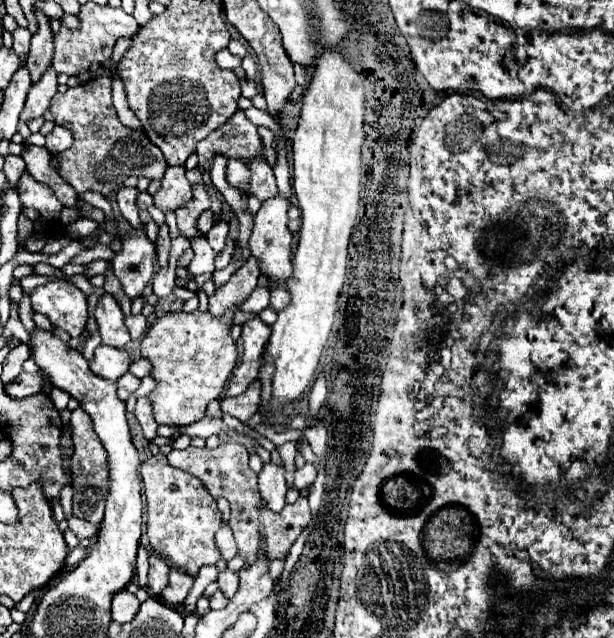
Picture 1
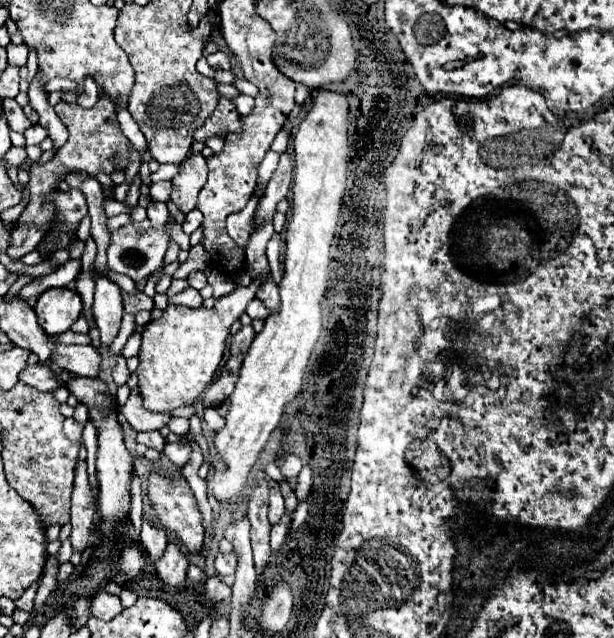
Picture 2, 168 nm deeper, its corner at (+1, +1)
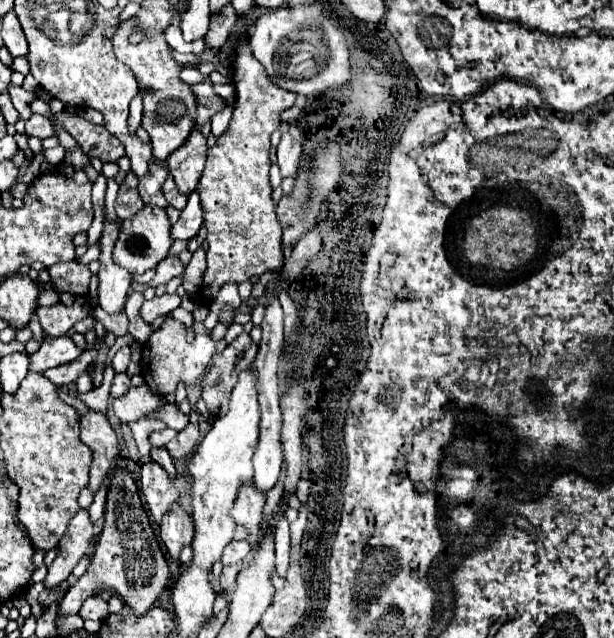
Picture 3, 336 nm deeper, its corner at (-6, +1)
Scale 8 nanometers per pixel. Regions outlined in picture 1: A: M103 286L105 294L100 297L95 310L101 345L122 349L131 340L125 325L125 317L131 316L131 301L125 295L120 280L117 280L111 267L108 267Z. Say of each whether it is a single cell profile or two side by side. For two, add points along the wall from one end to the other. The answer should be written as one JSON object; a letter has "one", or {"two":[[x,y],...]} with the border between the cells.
{"A":{"two":[[106,293],[109,293],[114,298],[124,317]]}}

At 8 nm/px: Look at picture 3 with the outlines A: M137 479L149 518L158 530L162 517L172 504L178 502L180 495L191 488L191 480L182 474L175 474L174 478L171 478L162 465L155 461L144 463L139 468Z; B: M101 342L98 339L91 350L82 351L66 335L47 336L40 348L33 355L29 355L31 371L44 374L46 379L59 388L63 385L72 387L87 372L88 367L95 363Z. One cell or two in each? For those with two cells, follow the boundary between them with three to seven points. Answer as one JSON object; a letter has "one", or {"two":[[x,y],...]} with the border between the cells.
{"A":"one","B":{"two":[[83,352],[73,361],[53,366],[46,369],[43,373]]}}

